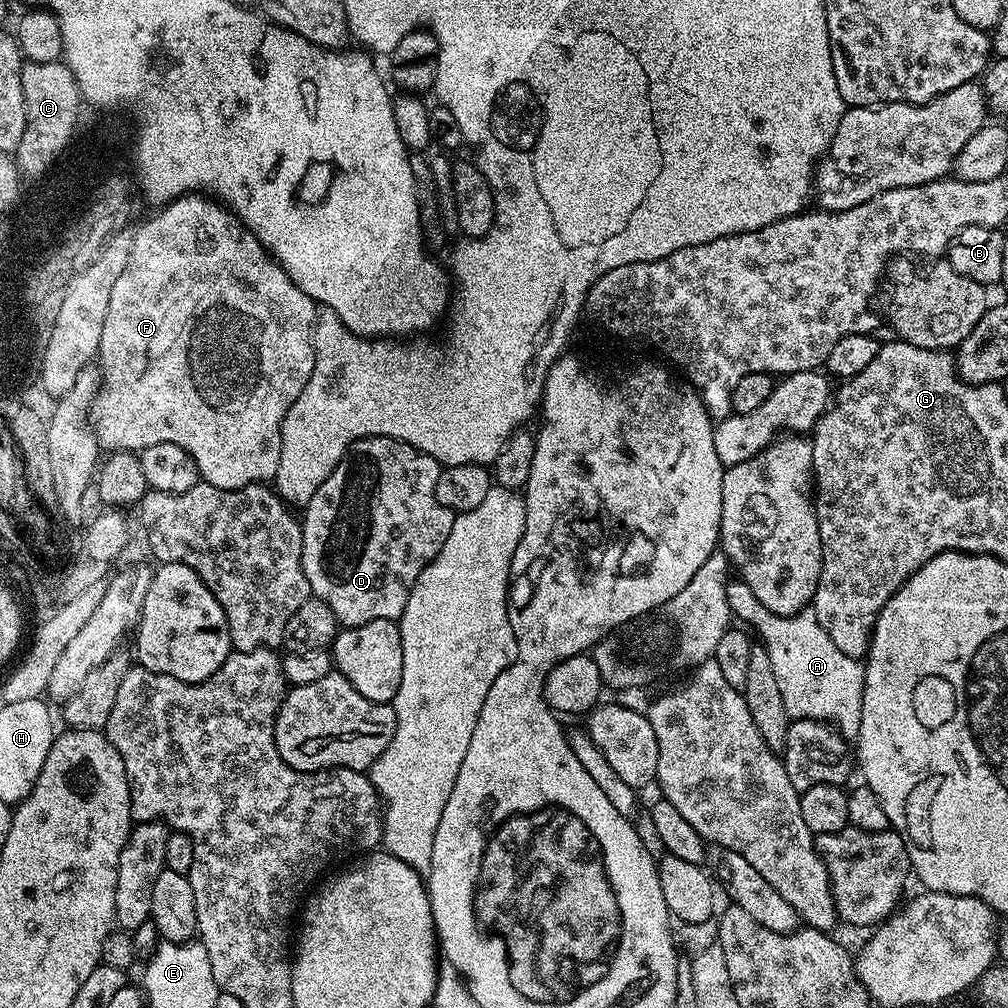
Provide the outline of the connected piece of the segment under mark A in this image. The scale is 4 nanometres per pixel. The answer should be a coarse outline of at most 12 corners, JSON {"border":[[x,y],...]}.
{"border":[[744,580],[726,602],[770,654],[792,720],[855,741],[863,663],[815,612],[774,614]]}

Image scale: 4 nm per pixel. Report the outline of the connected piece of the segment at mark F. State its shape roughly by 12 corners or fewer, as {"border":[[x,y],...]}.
{"border":[[235,212],[135,229],[92,404],[172,442],[275,481],[318,305]]}

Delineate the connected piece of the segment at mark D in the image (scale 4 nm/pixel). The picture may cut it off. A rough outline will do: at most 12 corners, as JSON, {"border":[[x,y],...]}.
{"border":[[356,440],[303,505],[337,625],[399,621],[450,538],[442,465]]}

